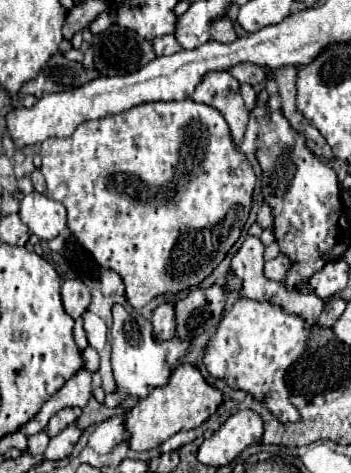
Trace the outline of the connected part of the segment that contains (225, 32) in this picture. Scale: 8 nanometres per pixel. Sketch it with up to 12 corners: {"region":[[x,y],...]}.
{"region":[[225,16],[211,24],[213,40],[223,44],[237,38],[233,22]]}

